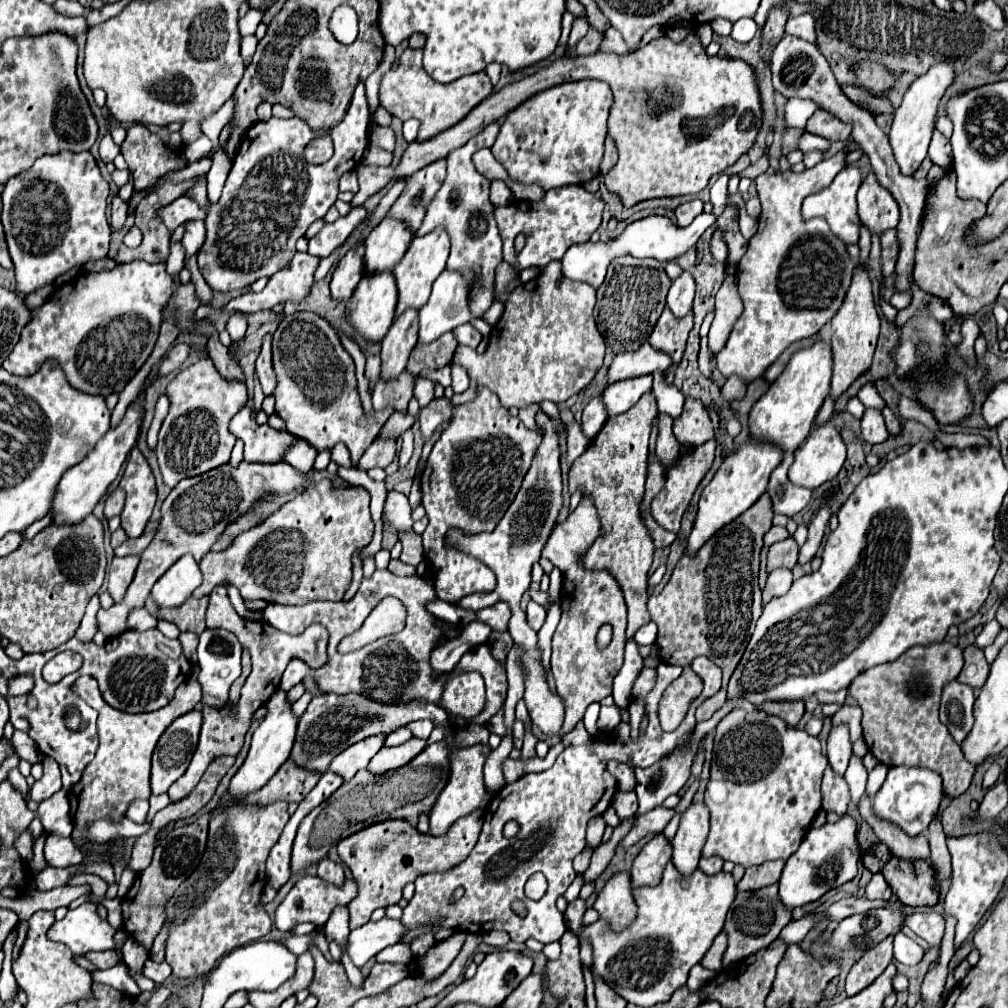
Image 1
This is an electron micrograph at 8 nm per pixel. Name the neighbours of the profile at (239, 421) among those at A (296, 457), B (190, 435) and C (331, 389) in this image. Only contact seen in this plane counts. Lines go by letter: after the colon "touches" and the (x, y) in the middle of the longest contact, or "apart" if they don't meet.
A: touches (288, 448)
B: touches (231, 419)
C: touches (292, 434)

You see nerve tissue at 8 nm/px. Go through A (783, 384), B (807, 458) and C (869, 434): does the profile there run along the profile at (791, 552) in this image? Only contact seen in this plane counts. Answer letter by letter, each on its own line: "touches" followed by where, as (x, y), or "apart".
A: apart
B: apart
C: apart

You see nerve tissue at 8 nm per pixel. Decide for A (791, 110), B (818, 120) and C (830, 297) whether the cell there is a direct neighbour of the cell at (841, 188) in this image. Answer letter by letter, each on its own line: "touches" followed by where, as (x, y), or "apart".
A: apart
B: apart
C: touches (823, 217)

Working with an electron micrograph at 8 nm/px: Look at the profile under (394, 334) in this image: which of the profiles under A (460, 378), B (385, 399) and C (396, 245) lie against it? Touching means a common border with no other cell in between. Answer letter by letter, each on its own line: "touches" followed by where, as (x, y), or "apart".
A: apart
B: touches (392, 378)
C: apart

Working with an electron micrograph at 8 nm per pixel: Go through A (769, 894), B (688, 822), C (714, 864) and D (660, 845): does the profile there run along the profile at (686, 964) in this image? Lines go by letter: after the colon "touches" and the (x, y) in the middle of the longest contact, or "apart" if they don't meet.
A: touches (728, 910)
B: touches (682, 872)
C: touches (708, 874)
D: touches (659, 881)

